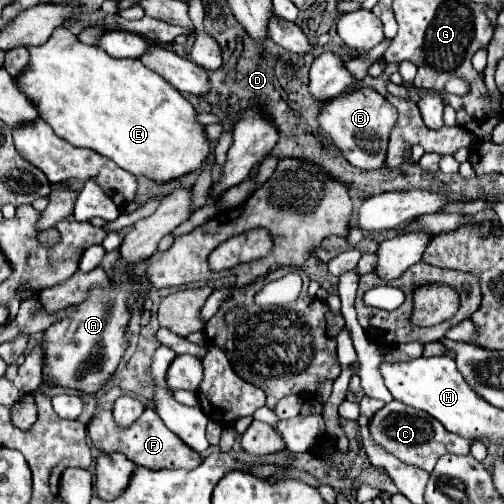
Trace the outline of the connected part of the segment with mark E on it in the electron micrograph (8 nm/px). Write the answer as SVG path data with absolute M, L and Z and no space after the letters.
M65 26L57 28L43 46L29 46L27 50L31 60L23 76L17 78L17 84L27 98L35 102L41 118L69 144L89 148L113 160L129 174L145 176L157 184L195 172L209 158L209 138L205 136L205 126L197 120L195 108L165 78L147 70L141 60L119 60L107 56L99 46L81 44Z

